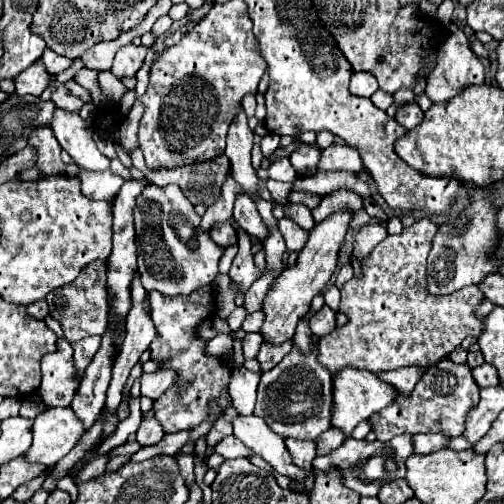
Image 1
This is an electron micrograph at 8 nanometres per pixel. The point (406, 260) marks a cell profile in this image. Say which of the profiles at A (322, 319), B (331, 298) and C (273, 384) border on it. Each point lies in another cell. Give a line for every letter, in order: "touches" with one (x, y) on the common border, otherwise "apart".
A: touches (327, 333)
B: touches (340, 299)
C: touches (321, 363)

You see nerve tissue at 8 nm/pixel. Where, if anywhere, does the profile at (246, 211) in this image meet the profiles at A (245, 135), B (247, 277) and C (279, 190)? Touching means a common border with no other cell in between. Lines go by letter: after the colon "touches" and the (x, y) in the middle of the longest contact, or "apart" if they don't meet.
A: touches (249, 196)
B: touches (240, 226)
C: apart

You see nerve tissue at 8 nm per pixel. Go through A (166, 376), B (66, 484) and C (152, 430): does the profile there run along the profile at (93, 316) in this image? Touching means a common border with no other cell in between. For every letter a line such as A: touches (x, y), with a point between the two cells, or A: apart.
A: apart
B: apart
C: apart

